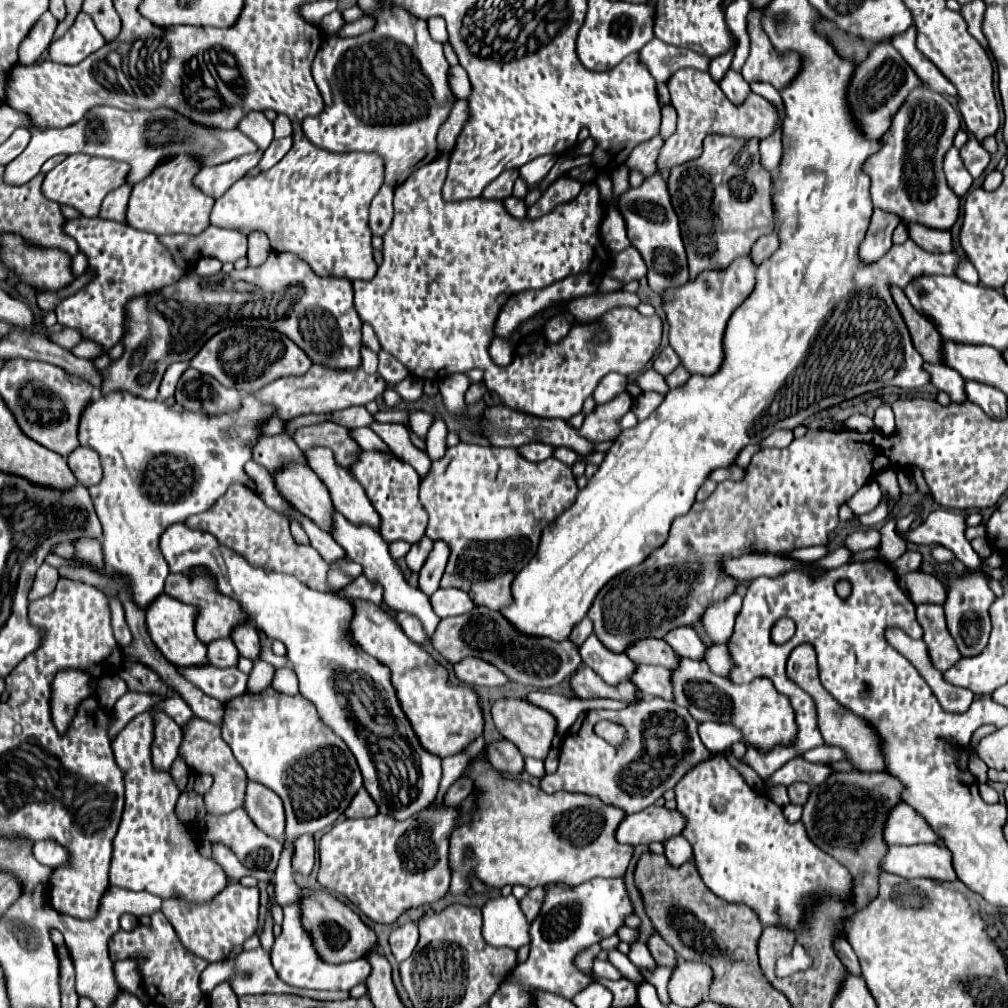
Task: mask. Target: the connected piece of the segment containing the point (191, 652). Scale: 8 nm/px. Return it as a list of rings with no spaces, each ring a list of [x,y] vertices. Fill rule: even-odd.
[[[161,594],[149,608],[147,608],[147,630],[151,634],[151,640],[161,650],[161,654],[175,664],[177,668],[187,666],[205,666],[207,662],[207,646],[195,636],[195,616],[197,608],[183,604],[167,594]]]

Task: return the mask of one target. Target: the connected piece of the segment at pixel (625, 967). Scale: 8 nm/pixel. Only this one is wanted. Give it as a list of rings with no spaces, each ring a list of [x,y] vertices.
[[[611,950],[609,952],[609,956],[607,956],[607,960],[621,972],[621,976],[625,976],[627,980],[631,980],[631,982],[643,982],[643,976],[639,974],[639,968],[625,956],[625,954],[619,954],[617,950]]]

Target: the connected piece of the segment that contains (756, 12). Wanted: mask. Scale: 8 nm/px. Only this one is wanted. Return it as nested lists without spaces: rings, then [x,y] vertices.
[[[753,8],[747,16],[751,50],[749,58],[743,64],[741,74],[747,82],[769,82],[777,90],[783,90],[801,72],[803,56],[793,50],[777,52],[761,26],[763,16],[765,8]]]

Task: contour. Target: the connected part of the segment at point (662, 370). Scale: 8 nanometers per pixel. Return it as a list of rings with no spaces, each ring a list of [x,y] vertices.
[[[667,346],[667,348],[665,348],[665,350],[661,350],[661,354],[655,358],[653,368],[655,368],[659,374],[667,376],[667,374],[671,374],[679,364],[681,364],[679,356],[675,354],[675,350],[673,350],[671,346]]]

